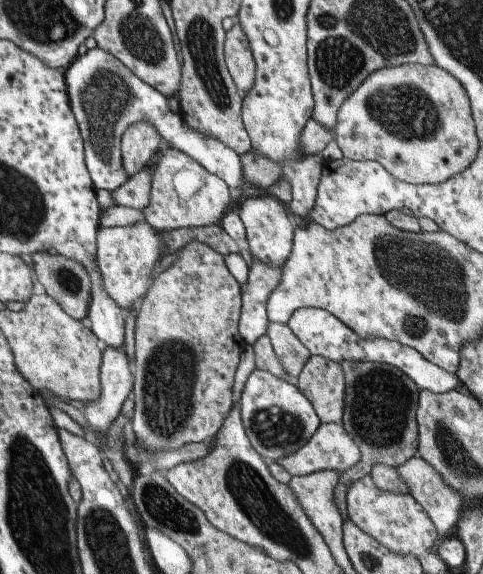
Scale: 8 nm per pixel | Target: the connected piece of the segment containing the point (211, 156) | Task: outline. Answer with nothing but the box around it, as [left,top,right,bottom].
[63,46,267,197]

